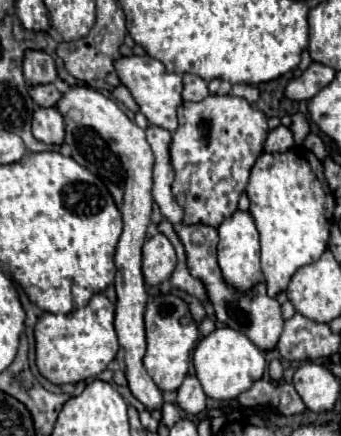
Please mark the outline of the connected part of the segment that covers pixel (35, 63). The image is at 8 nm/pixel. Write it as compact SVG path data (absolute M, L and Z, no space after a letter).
M26 51L24 57L24 77L30 85L48 85L56 81L56 63L48 53Z

